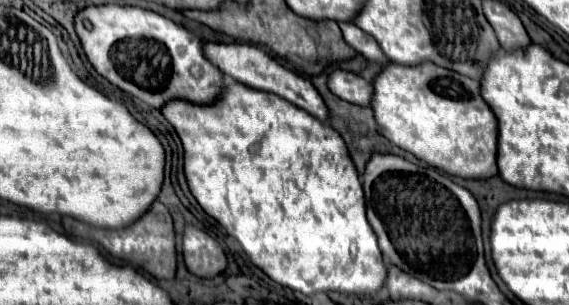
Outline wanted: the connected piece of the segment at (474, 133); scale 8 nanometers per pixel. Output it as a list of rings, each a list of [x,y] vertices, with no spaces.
[[[431,61],[417,67],[387,65],[373,81],[373,111],[377,129],[397,147],[425,163],[465,179],[497,175],[497,117],[481,97],[481,83],[443,69]]]

